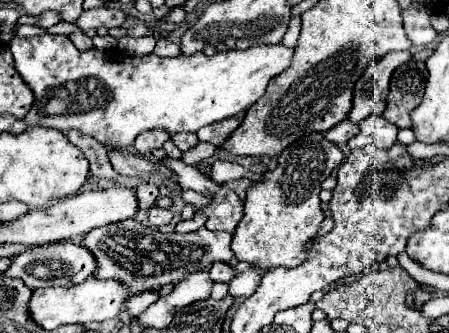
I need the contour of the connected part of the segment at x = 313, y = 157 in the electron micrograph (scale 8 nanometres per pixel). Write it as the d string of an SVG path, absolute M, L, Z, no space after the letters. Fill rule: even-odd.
M320 132L306 134L278 156L278 164L266 170L258 182L246 190L244 216L232 236L232 250L238 260L252 262L258 270L276 266L296 266L304 262L306 242L318 234L324 212L320 208L320 184L340 166L344 152Z

